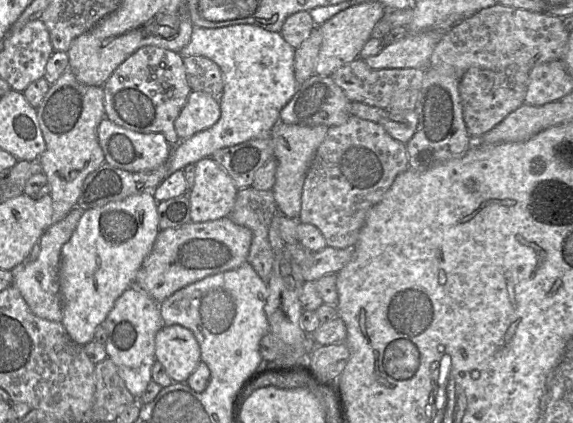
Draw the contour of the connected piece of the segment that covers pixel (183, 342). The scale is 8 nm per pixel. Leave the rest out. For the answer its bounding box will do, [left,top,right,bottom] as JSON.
[155,325,201,382]

